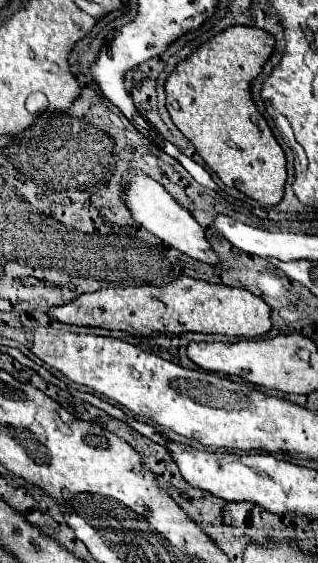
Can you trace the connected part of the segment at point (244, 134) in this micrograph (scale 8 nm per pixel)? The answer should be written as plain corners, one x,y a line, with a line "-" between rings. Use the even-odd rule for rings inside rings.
232,26
216,34
208,42
200,44
186,60
178,62
176,68
164,82
166,110
176,124
176,128
194,144
196,152
204,162
220,176
220,180
240,190
242,194
254,198
262,206
276,206
282,200
286,184
286,158
284,150
276,142
264,116
256,110
250,96
250,82
260,74
262,64
274,50
274,38
264,30
250,26

